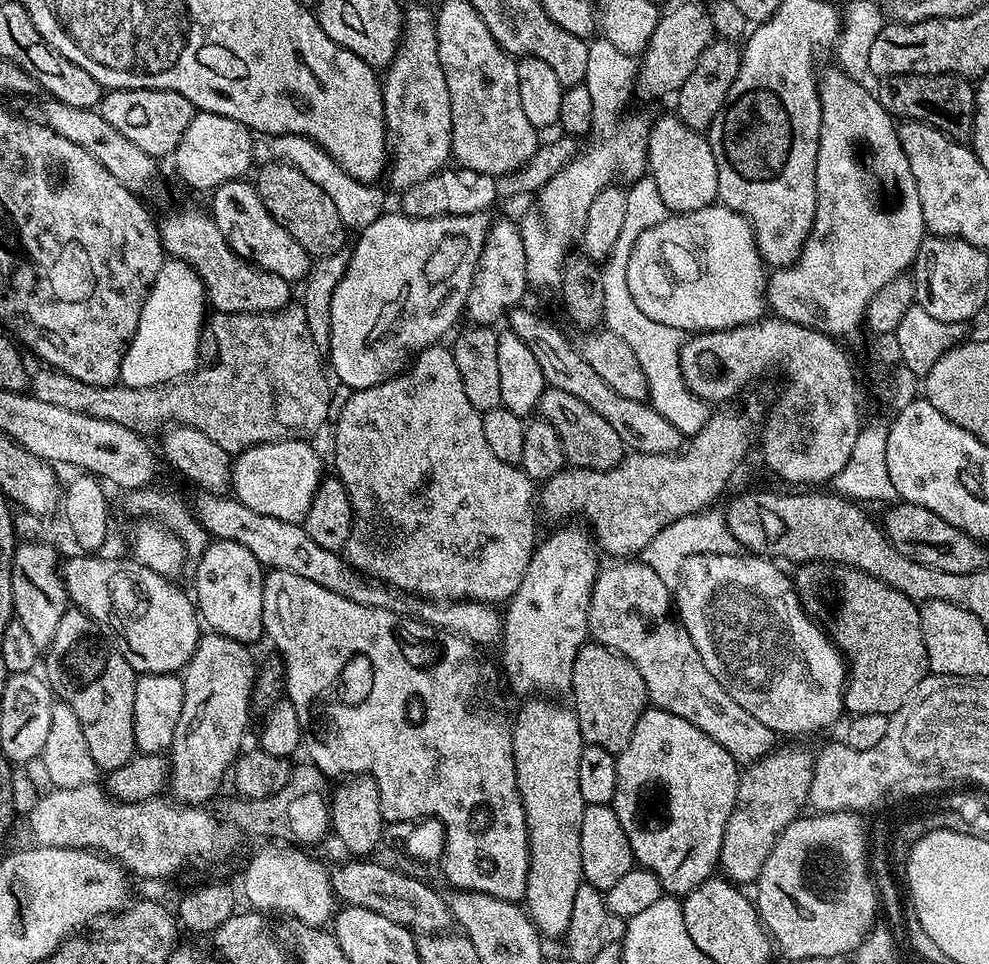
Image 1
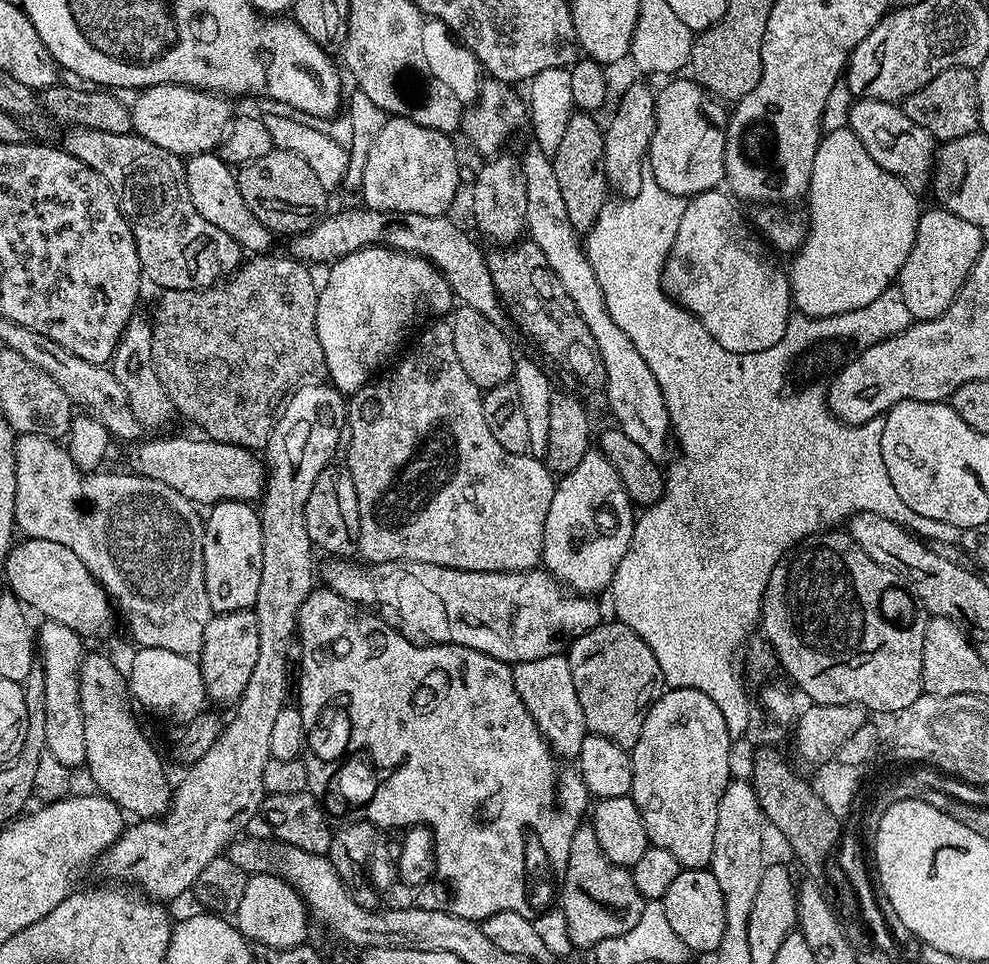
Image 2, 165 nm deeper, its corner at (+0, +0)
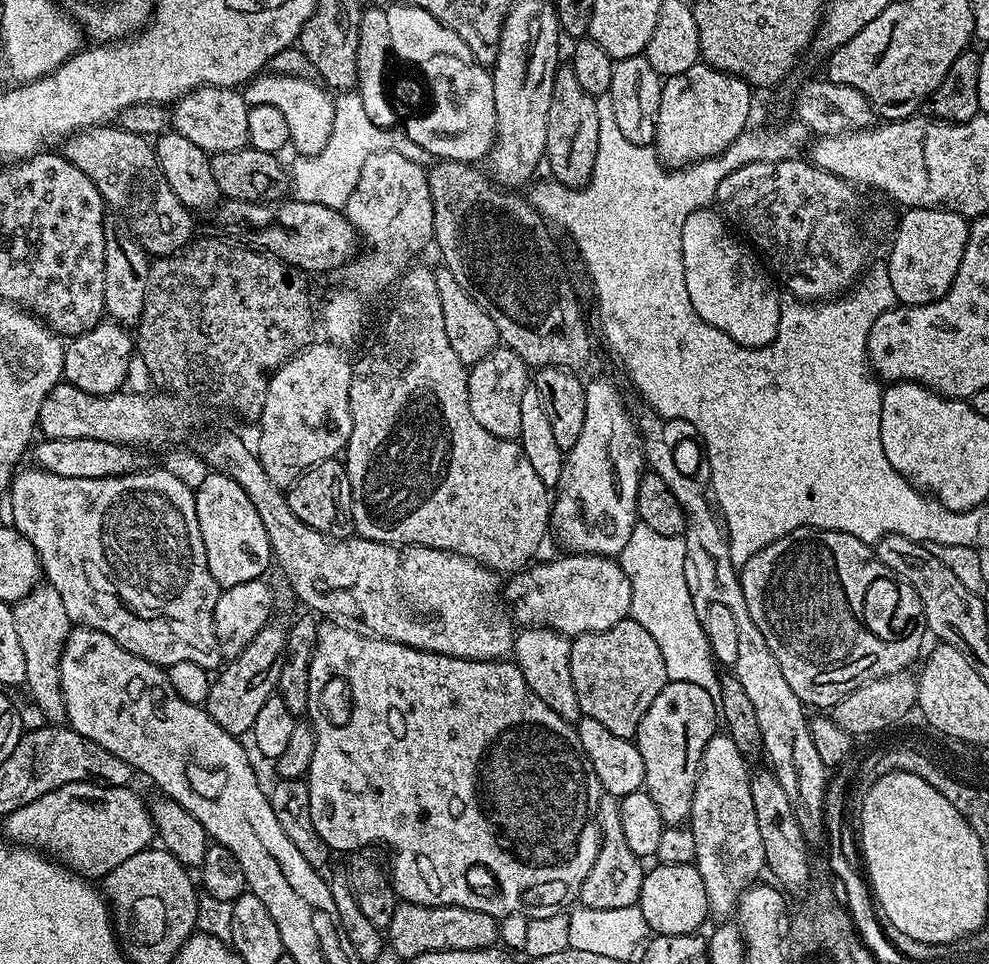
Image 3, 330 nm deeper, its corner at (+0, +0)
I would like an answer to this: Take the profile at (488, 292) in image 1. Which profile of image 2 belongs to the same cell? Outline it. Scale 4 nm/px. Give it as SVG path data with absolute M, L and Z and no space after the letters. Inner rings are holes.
M497 154L483 161L480 173L472 184L472 216L476 219L476 228L488 240L493 240L493 245L507 246L515 244L526 232L526 182L521 161L512 156Z

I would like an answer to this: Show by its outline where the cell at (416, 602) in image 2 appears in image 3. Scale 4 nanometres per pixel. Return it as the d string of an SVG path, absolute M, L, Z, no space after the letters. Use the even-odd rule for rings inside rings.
M563 555L549 564L533 563L507 577L502 596L510 605L511 619L517 625L553 628L555 632L575 638L587 632L610 630L610 626L629 619L632 611L630 578L626 578L619 559Z

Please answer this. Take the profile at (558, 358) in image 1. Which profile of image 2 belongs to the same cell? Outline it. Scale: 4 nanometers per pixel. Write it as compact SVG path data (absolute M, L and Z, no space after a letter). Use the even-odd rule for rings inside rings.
M359 207L348 208L345 212L333 211L310 230L291 237L287 241L287 255L309 266L324 263L327 265L329 262L341 260L346 254L357 252L360 248L377 246L395 248L396 251L407 252L410 256L425 256L444 275L452 288L453 297L463 307L478 310L478 314L486 314L486 318L490 318L490 322L494 322L498 330L505 333L509 331L510 317L505 312L504 305L500 303L500 295L494 290L485 249L480 249L451 220L451 215L380 212L377 208Z

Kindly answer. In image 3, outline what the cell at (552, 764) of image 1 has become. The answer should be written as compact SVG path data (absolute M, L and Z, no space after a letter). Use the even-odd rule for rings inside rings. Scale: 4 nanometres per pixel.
M524 626L515 633L512 641L514 663L522 670L522 678L526 678L526 686L558 714L558 718L569 722L581 719L582 713L578 706L578 694L574 694L574 678L570 678L570 650L572 640L553 628L543 626Z

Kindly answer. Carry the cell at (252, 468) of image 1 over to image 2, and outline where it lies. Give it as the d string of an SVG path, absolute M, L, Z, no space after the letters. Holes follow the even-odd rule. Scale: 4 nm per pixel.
M168 436L165 440L148 440L144 438L135 445L136 448L128 456L128 464L137 476L149 476L158 482L166 482L178 494L191 500L197 506L211 506L221 500L242 500L256 502L261 499L266 483L266 468L263 463L255 460L253 449L243 448L237 444L223 444L217 440L199 438L191 440L188 436Z

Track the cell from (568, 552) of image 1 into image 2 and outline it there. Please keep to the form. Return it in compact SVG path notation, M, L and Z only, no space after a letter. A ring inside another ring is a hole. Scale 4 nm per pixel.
M589 450L574 470L559 477L550 514L546 514L543 567L577 594L596 594L609 587L612 576L630 546L634 523L633 501L622 486L618 470L599 450Z

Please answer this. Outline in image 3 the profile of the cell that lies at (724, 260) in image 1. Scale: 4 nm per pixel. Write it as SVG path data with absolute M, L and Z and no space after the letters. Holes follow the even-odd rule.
M711 207L694 210L686 218L686 226L682 226L686 294L698 318L722 330L722 334L732 336L742 346L761 348L778 332L782 292L761 257L747 243L739 244L731 231L724 217Z

